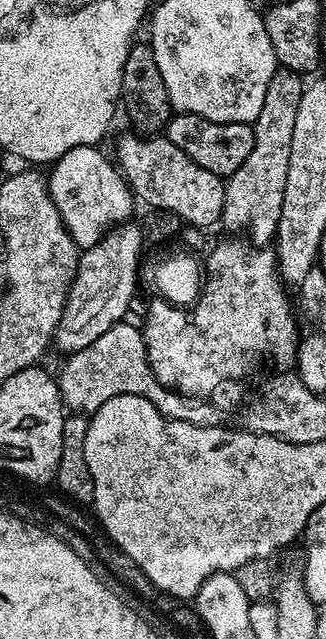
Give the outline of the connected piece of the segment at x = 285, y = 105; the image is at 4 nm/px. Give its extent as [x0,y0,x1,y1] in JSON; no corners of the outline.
[221,69,304,248]

